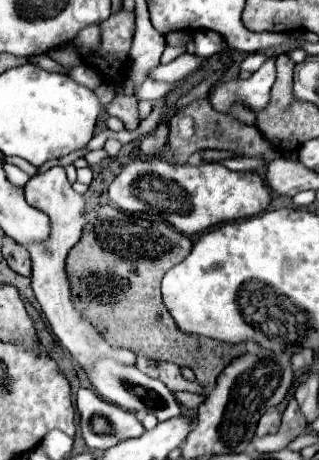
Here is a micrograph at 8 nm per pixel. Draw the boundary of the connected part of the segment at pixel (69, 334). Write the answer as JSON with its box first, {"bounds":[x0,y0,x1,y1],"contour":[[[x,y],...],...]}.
{"bounds":[24,166,136,368],"contour":[[[54,166],[52,170],[46,170],[42,174],[36,174],[28,180],[24,186],[26,202],[34,206],[36,210],[48,214],[50,218],[50,236],[44,242],[34,242],[28,246],[32,262],[31,287],[38,298],[43,314],[46,314],[52,332],[58,336],[62,346],[76,358],[76,362],[82,368],[90,368],[98,358],[112,358],[120,364],[134,364],[136,356],[130,350],[114,350],[108,346],[108,342],[82,318],[70,302],[70,284],[66,278],[66,266],[64,260],[70,252],[70,248],[80,240],[82,230],[86,226],[84,220],[84,198],[76,194],[66,178],[66,172],[62,166]]]}

